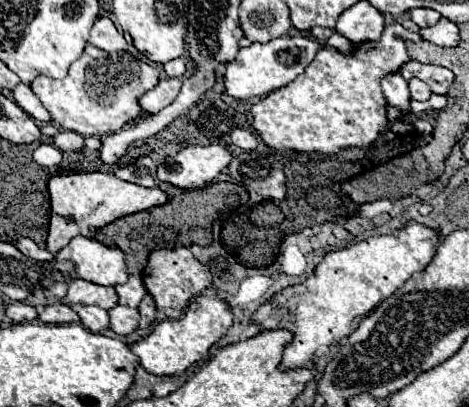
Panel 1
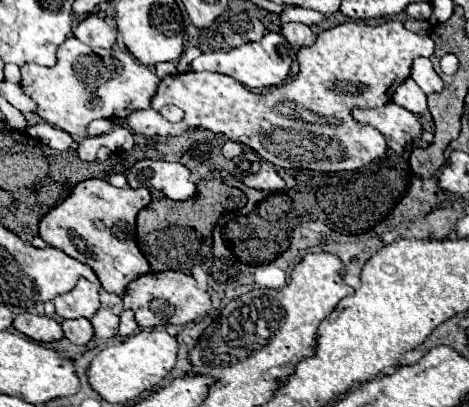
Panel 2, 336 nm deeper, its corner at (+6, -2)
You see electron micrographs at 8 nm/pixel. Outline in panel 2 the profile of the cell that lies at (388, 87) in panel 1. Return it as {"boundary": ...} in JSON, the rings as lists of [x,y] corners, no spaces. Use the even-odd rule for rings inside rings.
{"boundary":[[[388,102],[384,108],[356,112],[356,120],[364,120],[364,124],[378,128],[384,134],[388,148],[396,154],[402,154],[404,148],[410,142],[416,142],[422,134],[418,118],[394,102]]]}

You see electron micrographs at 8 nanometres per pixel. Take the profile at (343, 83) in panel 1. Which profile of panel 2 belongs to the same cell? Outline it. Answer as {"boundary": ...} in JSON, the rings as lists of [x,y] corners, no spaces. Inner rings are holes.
{"boundary":[[[386,20],[380,24],[366,22],[344,22],[322,30],[316,38],[316,44],[310,48],[298,50],[298,74],[292,82],[270,88],[268,92],[256,94],[242,86],[232,76],[220,72],[182,72],[164,78],[158,84],[158,92],[152,98],[152,106],[148,110],[132,112],[126,122],[128,126],[144,136],[180,136],[188,128],[206,128],[214,134],[224,134],[234,142],[242,142],[258,152],[264,160],[280,166],[280,168],[310,168],[318,172],[340,172],[340,170],[356,170],[364,164],[378,160],[386,154],[384,136],[362,122],[352,118],[354,108],[382,108],[392,100],[396,88],[410,76],[410,68],[414,58],[432,56],[434,42],[430,36],[420,36],[404,28],[398,20]],[[166,104],[174,104],[184,110],[184,120],[172,124],[160,116],[160,108]]]}

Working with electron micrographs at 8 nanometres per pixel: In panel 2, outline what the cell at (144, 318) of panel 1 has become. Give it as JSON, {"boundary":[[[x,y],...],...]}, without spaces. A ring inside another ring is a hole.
{"boundary":[[[124,310],[120,314],[120,332],[118,334],[120,336],[130,336],[134,332],[138,332],[138,324],[134,320],[134,312],[132,310]]]}

